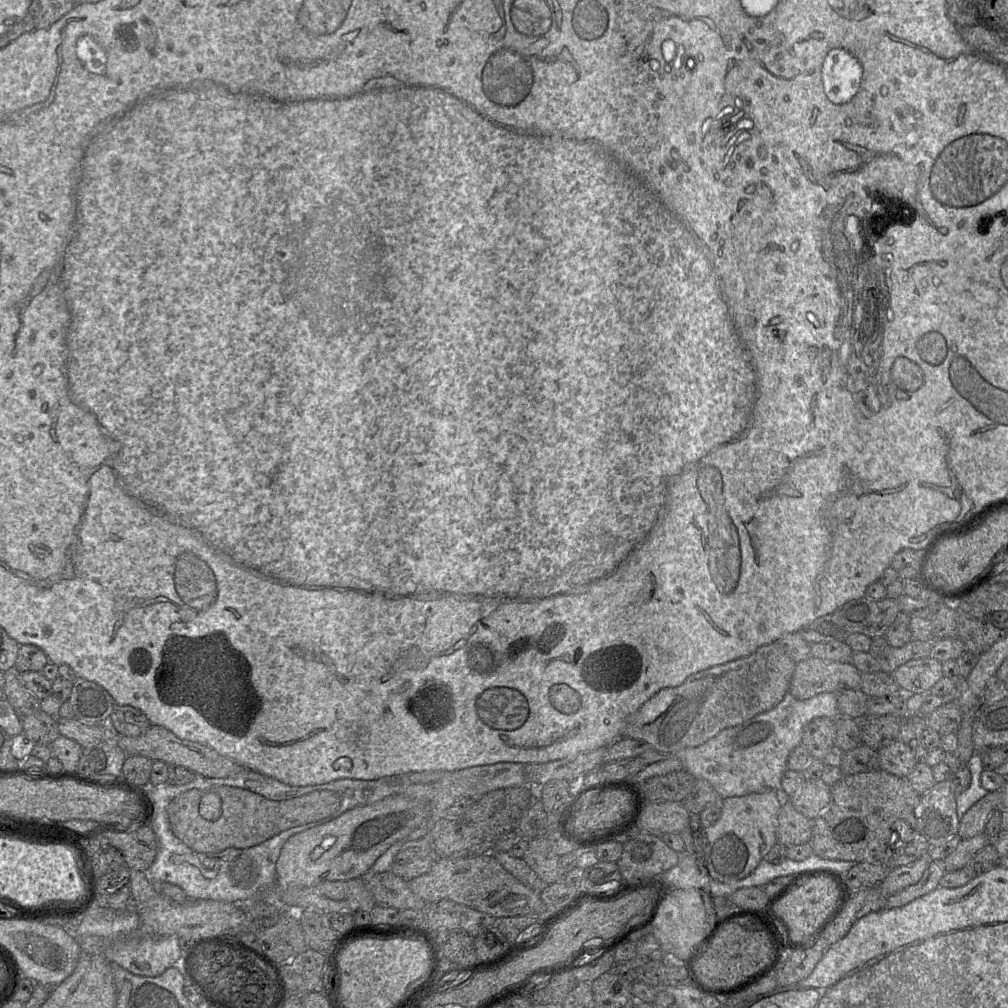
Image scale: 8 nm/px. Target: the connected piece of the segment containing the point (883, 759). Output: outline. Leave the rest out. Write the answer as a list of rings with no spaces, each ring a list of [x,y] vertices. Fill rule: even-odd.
[[[899,739],[882,747],[877,754],[879,769],[900,778],[907,778],[917,765],[913,746]]]

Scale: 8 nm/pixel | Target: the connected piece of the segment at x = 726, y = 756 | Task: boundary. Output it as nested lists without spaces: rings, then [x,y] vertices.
[[[787,692],[774,708],[720,731],[698,747],[673,754],[682,762],[683,770],[697,780],[710,783],[723,799],[767,790],[781,794],[781,778],[787,770],[788,756],[801,745],[805,725],[818,717],[838,717],[836,693],[821,693],[810,699],[797,700]]]

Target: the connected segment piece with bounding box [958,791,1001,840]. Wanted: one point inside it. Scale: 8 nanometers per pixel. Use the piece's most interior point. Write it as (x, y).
(973, 823)

